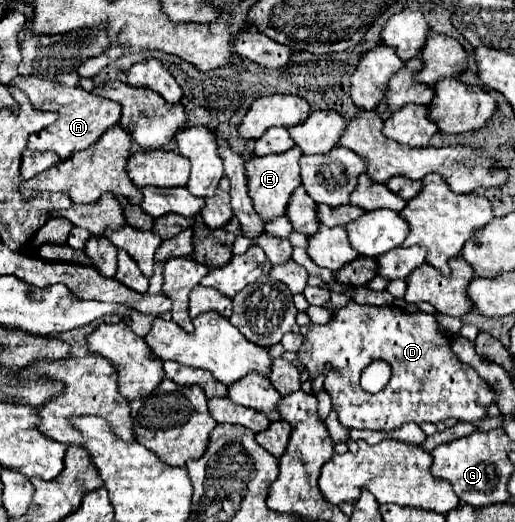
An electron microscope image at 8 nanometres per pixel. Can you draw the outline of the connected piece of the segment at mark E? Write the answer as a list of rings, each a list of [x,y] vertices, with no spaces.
[[[292,148],[284,154],[276,156],[262,156],[262,158],[252,158],[246,162],[246,176],[248,176],[248,192],[252,196],[252,204],[260,218],[266,222],[270,218],[276,218],[286,212],[288,202],[292,192],[302,184],[300,180],[300,158],[302,158],[300,148]]]

